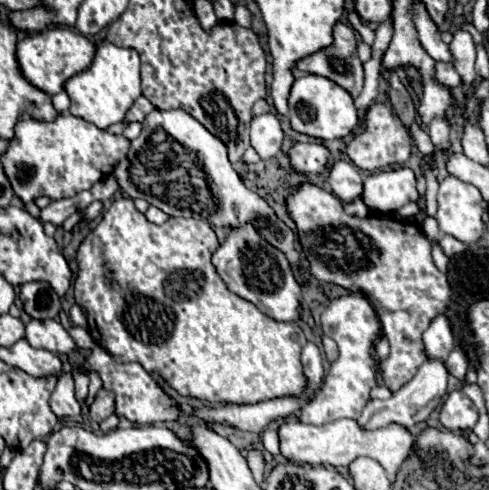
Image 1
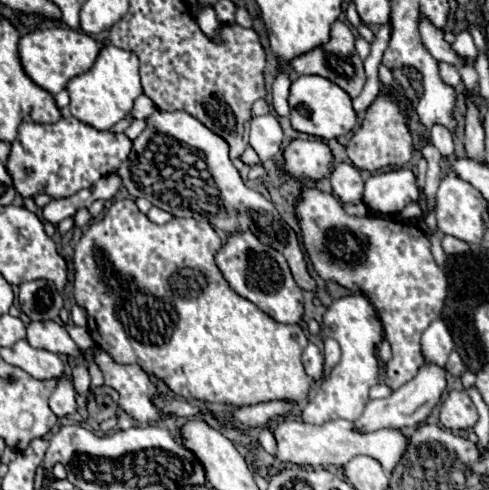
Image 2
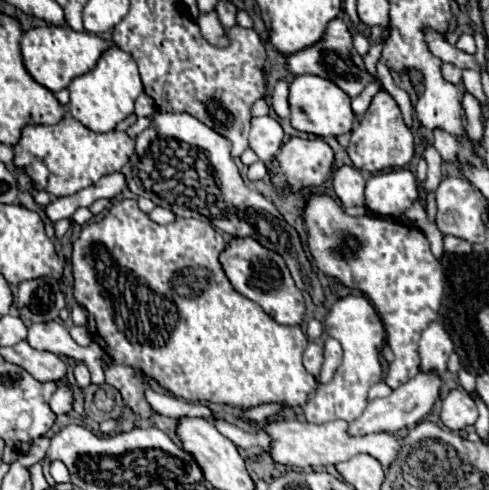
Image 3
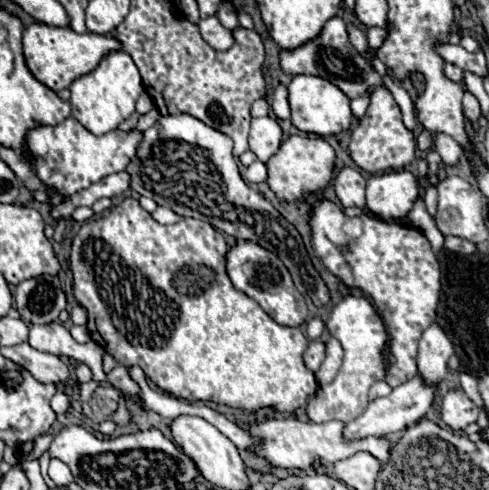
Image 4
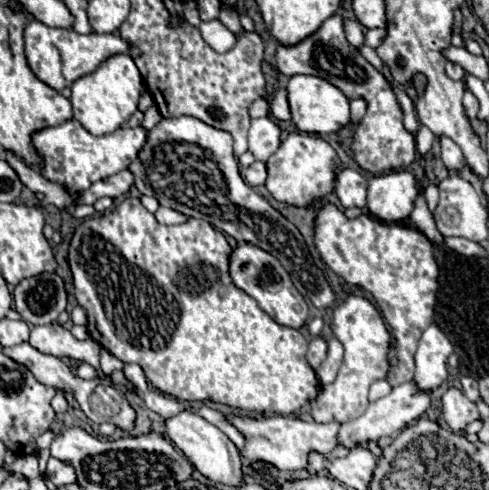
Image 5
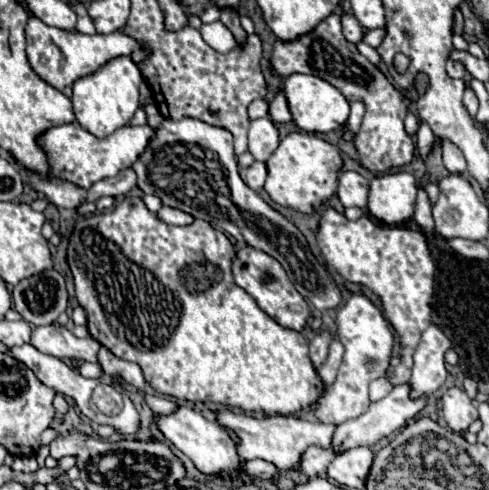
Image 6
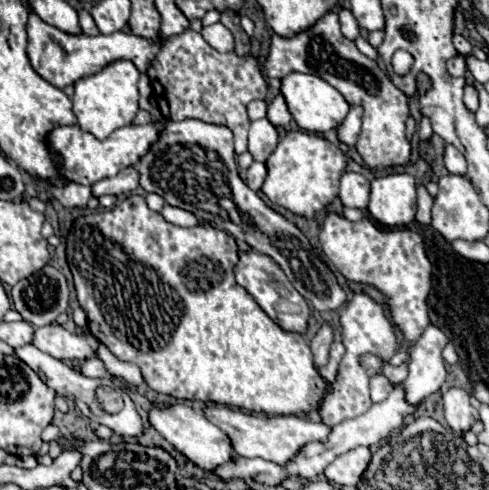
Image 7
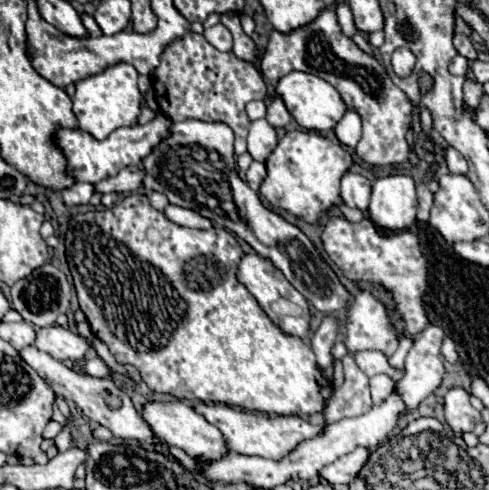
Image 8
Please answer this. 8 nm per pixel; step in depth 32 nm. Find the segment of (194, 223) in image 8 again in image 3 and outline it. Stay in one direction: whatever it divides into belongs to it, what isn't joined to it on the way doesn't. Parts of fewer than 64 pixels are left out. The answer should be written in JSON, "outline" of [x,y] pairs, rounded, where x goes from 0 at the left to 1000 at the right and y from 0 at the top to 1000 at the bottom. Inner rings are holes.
{"outline":[[[315,424],[303,441],[307,441],[319,457],[344,457],[344,453],[360,449],[360,441],[356,441],[348,429],[335,429],[335,424]]]}

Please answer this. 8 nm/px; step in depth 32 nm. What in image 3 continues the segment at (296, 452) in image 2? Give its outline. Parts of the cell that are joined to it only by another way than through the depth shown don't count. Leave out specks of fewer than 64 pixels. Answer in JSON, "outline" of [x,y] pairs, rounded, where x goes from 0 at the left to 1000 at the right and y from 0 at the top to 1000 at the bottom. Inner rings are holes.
{"outline":[[[573,857],[573,861],[552,861],[540,869],[540,878],[556,890],[556,939],[581,951],[667,951],[667,947],[695,947],[703,939],[716,939],[728,927],[757,927],[765,931],[785,959],[802,951],[802,939],[810,939],[810,922],[818,922],[822,894],[802,886],[802,882],[769,882],[753,890],[720,890],[712,886],[712,861],[703,857],[683,857],[667,865],[634,865],[634,861],[613,861],[613,857]]]}

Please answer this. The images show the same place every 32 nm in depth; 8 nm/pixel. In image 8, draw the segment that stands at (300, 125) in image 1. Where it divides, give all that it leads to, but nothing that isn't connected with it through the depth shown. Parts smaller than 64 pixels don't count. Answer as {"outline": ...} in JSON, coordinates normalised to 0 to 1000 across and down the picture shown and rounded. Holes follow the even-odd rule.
{"outline":[[[593,147],[569,163],[564,184],[577,196],[597,241],[626,265],[642,265],[642,269],[679,265],[699,245],[699,237],[708,233],[708,212],[699,204],[699,196],[687,188],[687,180],[679,180],[667,163],[658,163],[642,151]]]}

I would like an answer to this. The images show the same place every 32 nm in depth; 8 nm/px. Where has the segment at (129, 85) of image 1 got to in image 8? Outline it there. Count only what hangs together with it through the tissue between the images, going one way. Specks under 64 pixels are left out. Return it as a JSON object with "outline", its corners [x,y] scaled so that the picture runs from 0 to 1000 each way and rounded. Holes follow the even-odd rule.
{"outline":[[[241,127],[233,135],[221,135],[204,151],[192,151],[192,155],[180,155],[180,159],[155,167],[147,224],[160,241],[164,265],[176,265],[196,286],[213,286],[237,261],[278,253],[278,241],[286,233],[286,200],[290,200],[290,192],[282,184],[278,139],[270,139],[270,131],[262,131],[262,127]]]}

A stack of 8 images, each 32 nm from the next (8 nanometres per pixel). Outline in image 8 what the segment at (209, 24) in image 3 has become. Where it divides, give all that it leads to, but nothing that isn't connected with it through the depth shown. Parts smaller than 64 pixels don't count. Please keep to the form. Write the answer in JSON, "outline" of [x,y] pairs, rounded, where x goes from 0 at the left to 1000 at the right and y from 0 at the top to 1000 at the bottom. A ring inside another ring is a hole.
{"outline":[[[442,49],[434,57],[417,61],[417,78],[450,106],[470,106],[476,92],[476,78],[466,57],[458,57],[454,49]]]}

